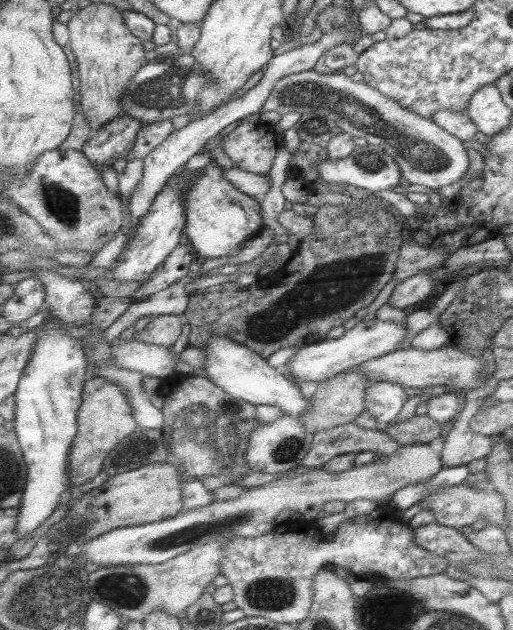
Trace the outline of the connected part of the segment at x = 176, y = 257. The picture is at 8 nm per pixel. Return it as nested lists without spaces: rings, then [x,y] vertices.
[[[183,241],[176,247],[170,256],[162,264],[162,272],[156,269],[150,281],[140,285],[139,289],[132,293],[132,304],[144,301],[149,295],[158,293],[167,287],[180,282],[190,271],[190,265],[194,261],[194,253],[190,251],[188,243]]]

